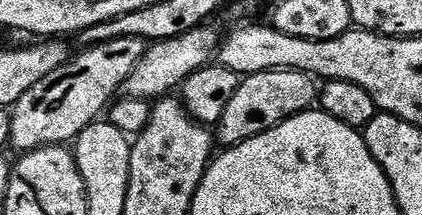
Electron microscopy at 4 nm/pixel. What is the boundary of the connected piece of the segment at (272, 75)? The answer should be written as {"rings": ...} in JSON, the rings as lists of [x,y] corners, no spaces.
{"rings":[[[268,70],[241,78],[235,96],[231,96],[223,116],[215,127],[215,138],[222,147],[237,146],[310,109],[318,101],[319,86],[310,75],[298,70]]]}

